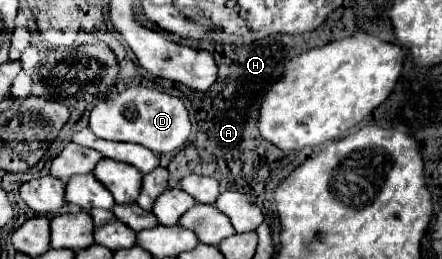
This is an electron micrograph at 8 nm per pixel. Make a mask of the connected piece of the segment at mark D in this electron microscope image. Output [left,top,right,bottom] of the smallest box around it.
[89,85,191,155]

